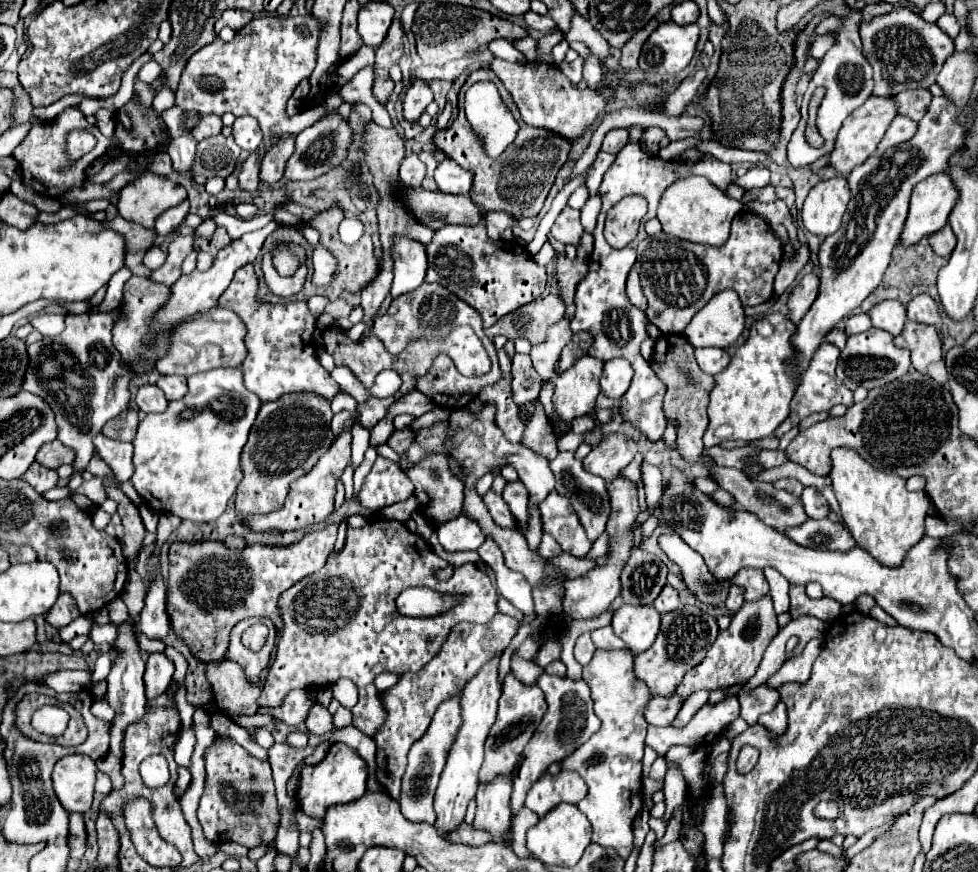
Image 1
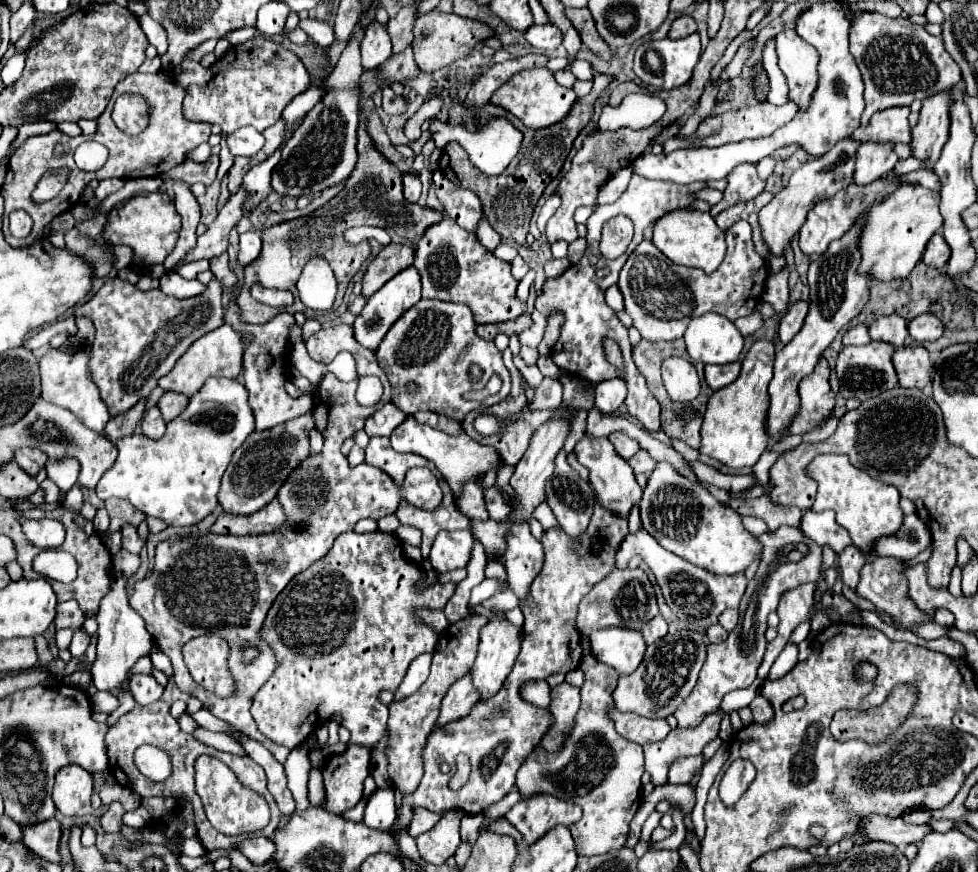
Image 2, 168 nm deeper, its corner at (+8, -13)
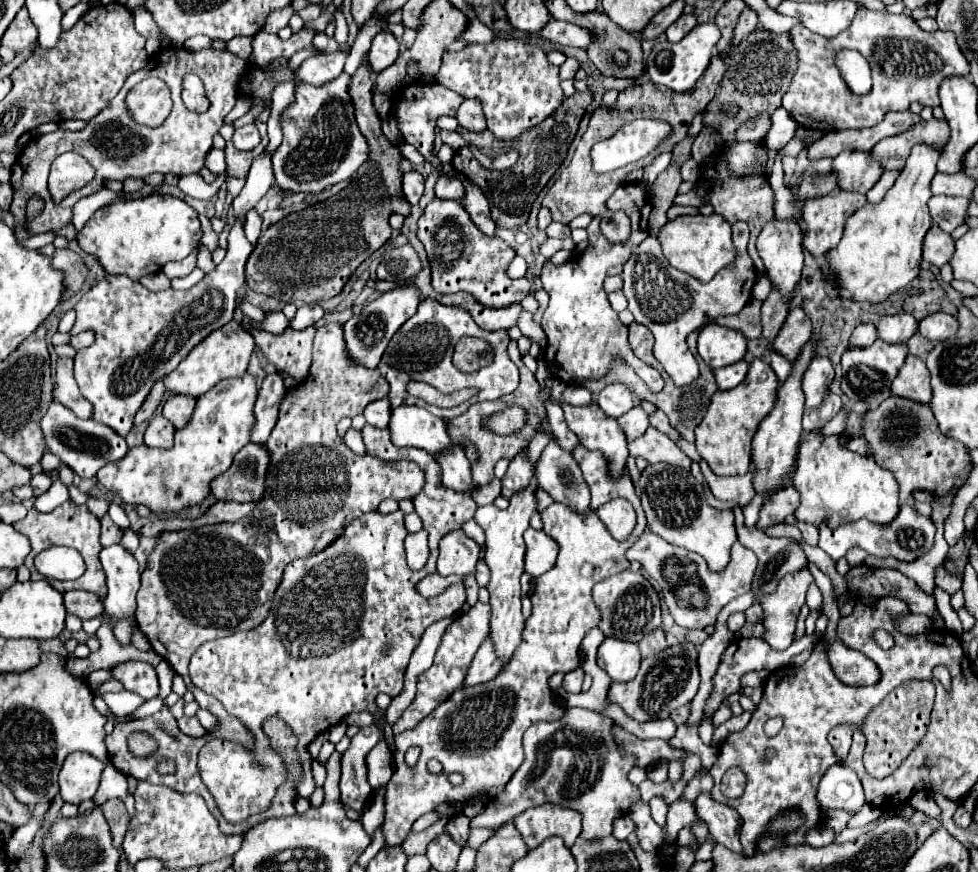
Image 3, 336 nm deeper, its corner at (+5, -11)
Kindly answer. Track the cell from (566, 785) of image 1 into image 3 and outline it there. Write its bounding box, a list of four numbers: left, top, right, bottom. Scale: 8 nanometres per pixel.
[513,803,581,849]

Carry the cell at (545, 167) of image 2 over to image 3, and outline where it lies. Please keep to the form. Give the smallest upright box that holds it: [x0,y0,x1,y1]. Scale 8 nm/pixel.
[453,89,593,231]

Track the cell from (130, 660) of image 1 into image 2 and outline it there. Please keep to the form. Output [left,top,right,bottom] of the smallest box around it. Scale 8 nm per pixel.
[90,569,152,689]

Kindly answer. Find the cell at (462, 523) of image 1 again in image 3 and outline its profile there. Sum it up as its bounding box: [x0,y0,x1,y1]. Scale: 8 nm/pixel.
[437,529,479,575]

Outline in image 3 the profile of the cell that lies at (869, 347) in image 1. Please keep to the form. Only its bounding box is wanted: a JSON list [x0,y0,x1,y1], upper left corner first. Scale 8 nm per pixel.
[841,339,907,407]

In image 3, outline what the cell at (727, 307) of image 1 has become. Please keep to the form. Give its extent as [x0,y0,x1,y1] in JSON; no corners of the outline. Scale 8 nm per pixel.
[697,323,747,369]

